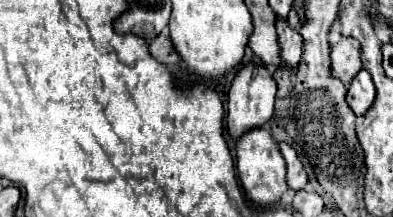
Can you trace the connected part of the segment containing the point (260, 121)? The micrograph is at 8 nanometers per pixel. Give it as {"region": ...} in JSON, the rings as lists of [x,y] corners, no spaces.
{"region":[[[246,63],[242,65],[230,85],[228,91],[228,133],[232,139],[238,139],[240,135],[244,135],[248,129],[254,127],[262,127],[274,113],[274,97],[276,97],[276,81],[272,79],[270,71],[264,65],[256,65],[256,63]]]}

